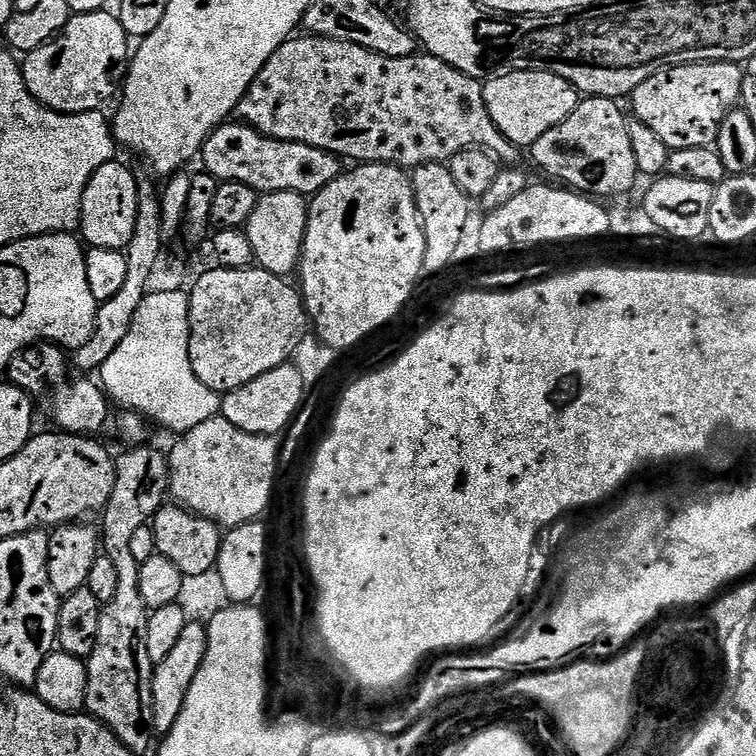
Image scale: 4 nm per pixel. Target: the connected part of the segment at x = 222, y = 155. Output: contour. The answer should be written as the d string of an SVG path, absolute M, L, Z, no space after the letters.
M225 122L206 138L199 159L204 160L203 171L221 182L242 182L257 194L297 192L311 198L320 192L342 171L341 157L309 144L275 140L261 134L243 122Z

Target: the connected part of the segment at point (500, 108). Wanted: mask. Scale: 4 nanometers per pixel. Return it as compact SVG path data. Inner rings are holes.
M511 72L505 76L493 76L484 84L486 110L490 110L490 118L494 118L494 126L506 134L506 138L517 146L530 146L546 134L546 130L554 130L580 103L581 93L566 78L558 78L558 74L549 72Z

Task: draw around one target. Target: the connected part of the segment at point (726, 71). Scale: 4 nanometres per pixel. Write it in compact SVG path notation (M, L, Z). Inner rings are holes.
M731 60L722 62L706 62L705 64L680 64L677 68L666 68L663 72L655 72L646 82L642 82L632 91L631 115L642 121L662 142L666 142L668 149L690 150L690 146L713 147L718 138L722 122L731 112L737 111L741 103L744 69L739 63Z

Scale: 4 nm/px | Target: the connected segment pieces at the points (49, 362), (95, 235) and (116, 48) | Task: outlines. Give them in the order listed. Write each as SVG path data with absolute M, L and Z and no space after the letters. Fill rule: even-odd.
M45 343L40 347L27 349L24 358L13 360L10 369L11 375L26 386L33 397L39 398L52 384L48 392L48 412L57 429L62 432L75 432L78 436L95 437L108 424L108 404L110 397L95 379L71 380L64 369L65 353L57 345ZM26 358L26 361L24 359ZM16 375L16 376L15 376ZM93 380L93 381L92 381Z
M120 163L103 164L92 175L82 194L78 232L88 248L124 250L127 249L130 238L134 238L138 176L137 173L132 173L126 165Z
M115 11L91 12L81 16L74 14L68 25L55 38L23 57L24 81L38 103L45 104L50 110L64 112L68 116L76 116L80 112L95 112L103 109L105 107L103 104L115 92L117 95L121 87L130 63L128 43L130 43L128 31L122 26Z

